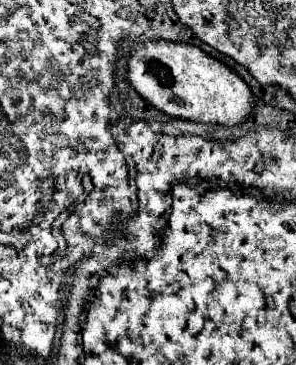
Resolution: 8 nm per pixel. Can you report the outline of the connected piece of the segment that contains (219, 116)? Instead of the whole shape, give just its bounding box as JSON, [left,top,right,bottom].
[128,41,254,125]

